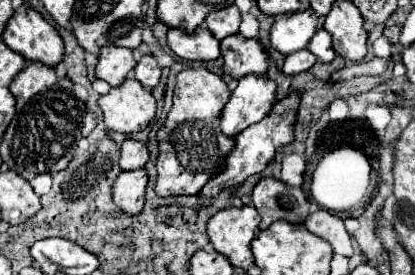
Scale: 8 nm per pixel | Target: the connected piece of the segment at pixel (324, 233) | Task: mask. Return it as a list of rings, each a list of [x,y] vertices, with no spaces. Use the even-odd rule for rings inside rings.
[[[319,209],[315,213],[311,213],[305,221],[305,227],[315,233],[317,237],[323,237],[331,243],[331,247],[335,249],[335,253],[351,257],[353,255],[353,247],[351,247],[351,237],[347,233],[347,229],[343,227],[343,219],[331,211]]]

